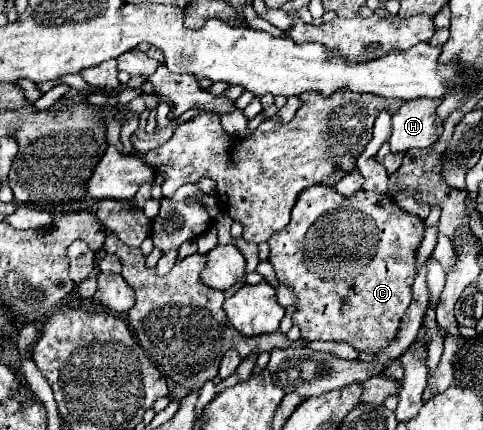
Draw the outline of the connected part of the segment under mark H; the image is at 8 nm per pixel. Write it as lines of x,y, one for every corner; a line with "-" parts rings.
418,98
418,100
404,102
400,106
400,110
392,116
390,148
394,152
402,152
402,150
410,150
410,148
428,148
428,146
432,146
442,134
442,124
438,124
438,112
436,112
440,102
442,100
428,100
428,98

